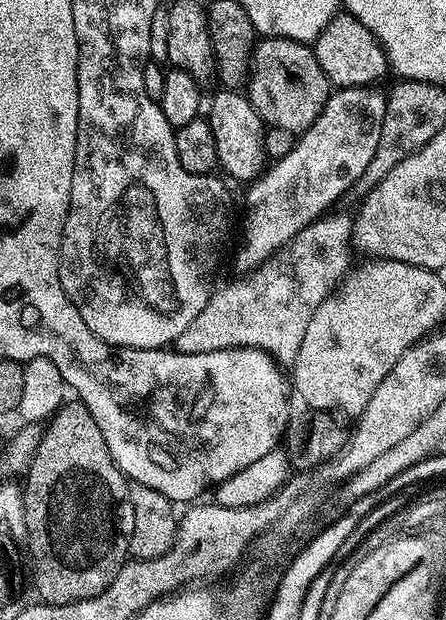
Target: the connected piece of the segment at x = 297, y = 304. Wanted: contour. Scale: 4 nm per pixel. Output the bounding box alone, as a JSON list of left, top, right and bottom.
[175,214,353,367]

